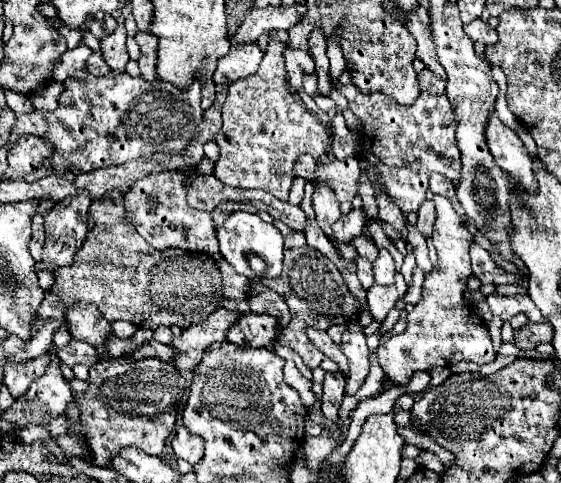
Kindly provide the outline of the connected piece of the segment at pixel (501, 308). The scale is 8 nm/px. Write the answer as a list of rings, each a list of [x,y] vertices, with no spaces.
[[[488,294],[486,302],[490,306],[490,310],[500,316],[502,320],[510,320],[514,314],[524,312],[528,316],[530,322],[542,322],[542,314],[540,310],[532,304],[530,296],[524,294],[516,294],[516,296],[500,296],[500,294]]]

